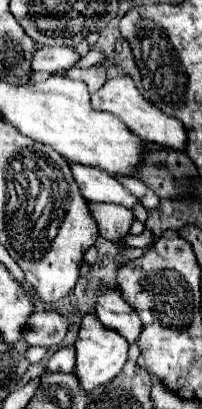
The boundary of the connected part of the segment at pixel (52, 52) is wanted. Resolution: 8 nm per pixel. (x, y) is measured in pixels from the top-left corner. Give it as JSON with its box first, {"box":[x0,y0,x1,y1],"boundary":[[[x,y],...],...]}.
{"box":[34,46,80,72],"boundary":[[[40,46],[34,54],[34,72],[68,70],[80,62],[80,56],[70,46]]]}

